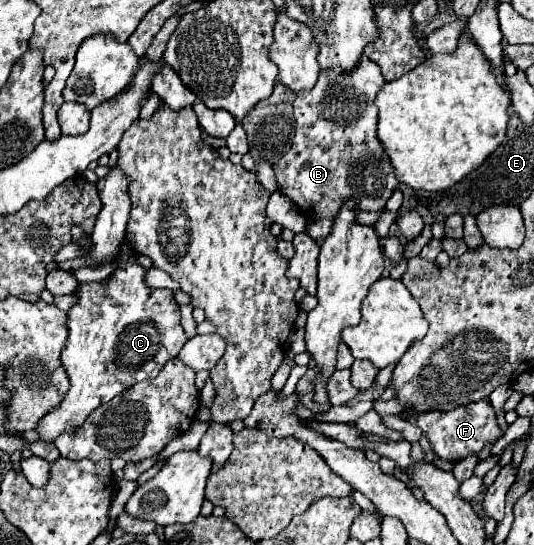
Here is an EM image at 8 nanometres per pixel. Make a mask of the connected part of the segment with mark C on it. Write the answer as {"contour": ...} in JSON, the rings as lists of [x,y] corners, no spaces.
{"contour":[[[125,240],[121,244],[121,250],[117,252],[117,262],[121,266],[115,268],[113,278],[109,284],[101,282],[89,282],[81,284],[77,290],[79,302],[67,312],[69,316],[69,338],[61,354],[61,364],[67,372],[69,378],[69,390],[65,398],[55,406],[49,414],[45,414],[35,432],[39,434],[39,442],[53,444],[57,436],[63,432],[77,432],[79,424],[85,422],[85,418],[101,404],[111,400],[113,396],[125,392],[133,384],[141,380],[149,380],[161,372],[161,368],[167,364],[167,360],[173,360],[173,356],[179,354],[183,344],[187,342],[187,336],[179,324],[179,312],[177,312],[177,302],[173,300],[173,294],[169,290],[151,290],[143,282],[145,268],[141,268],[131,256],[131,246]]]}

